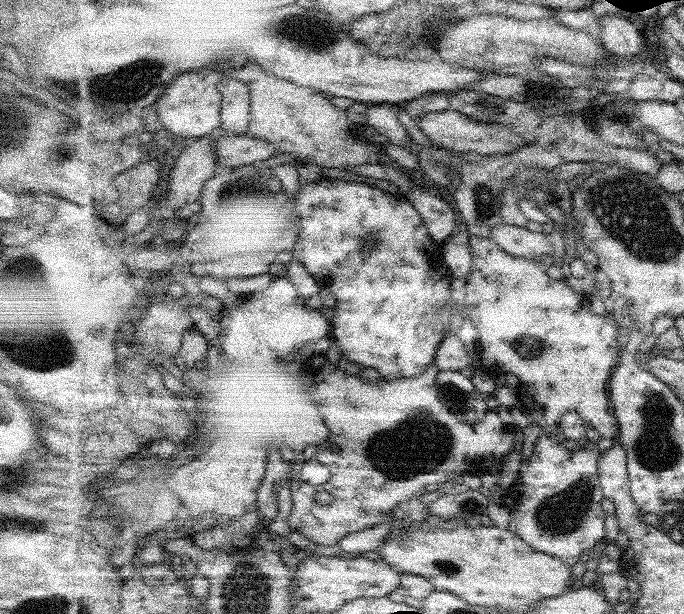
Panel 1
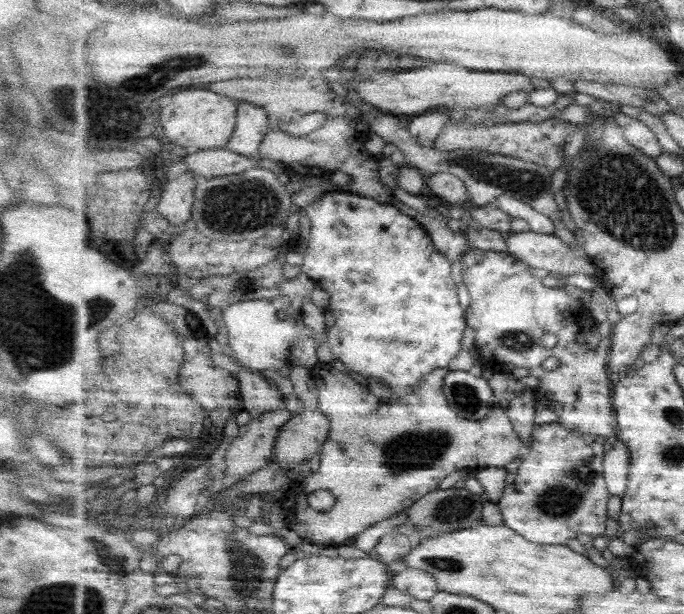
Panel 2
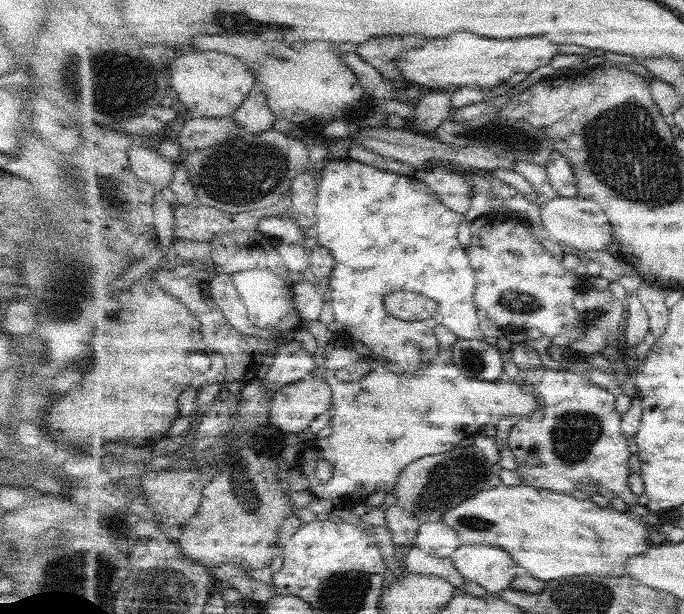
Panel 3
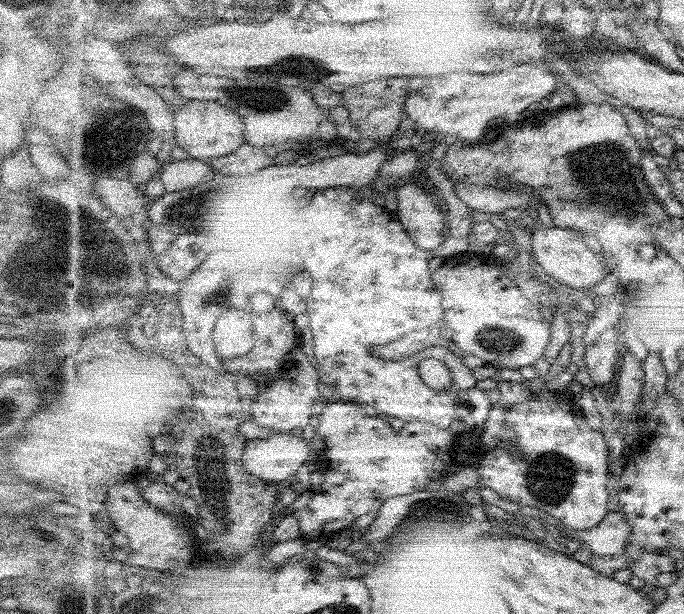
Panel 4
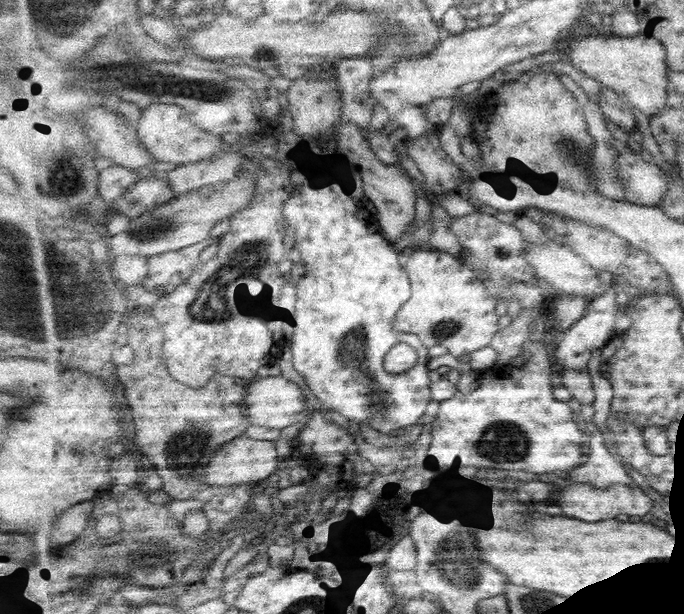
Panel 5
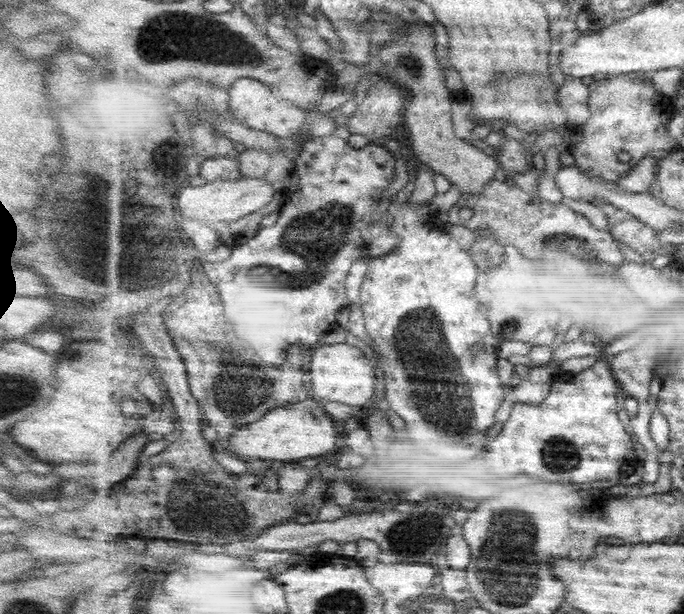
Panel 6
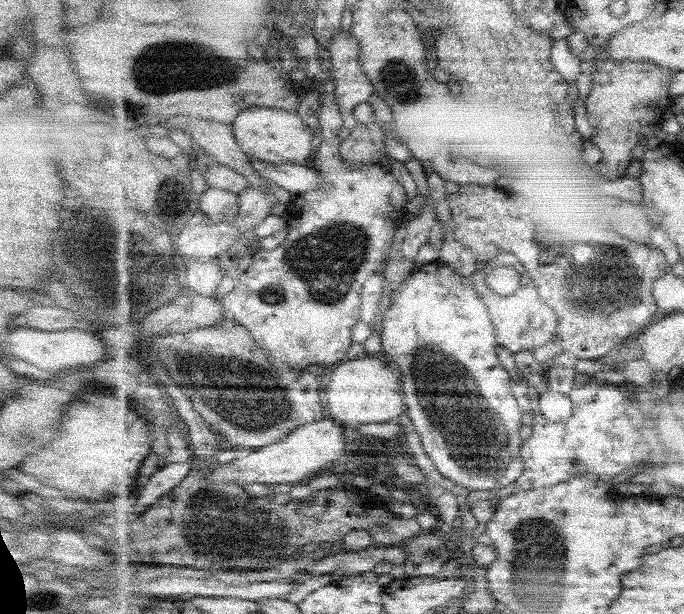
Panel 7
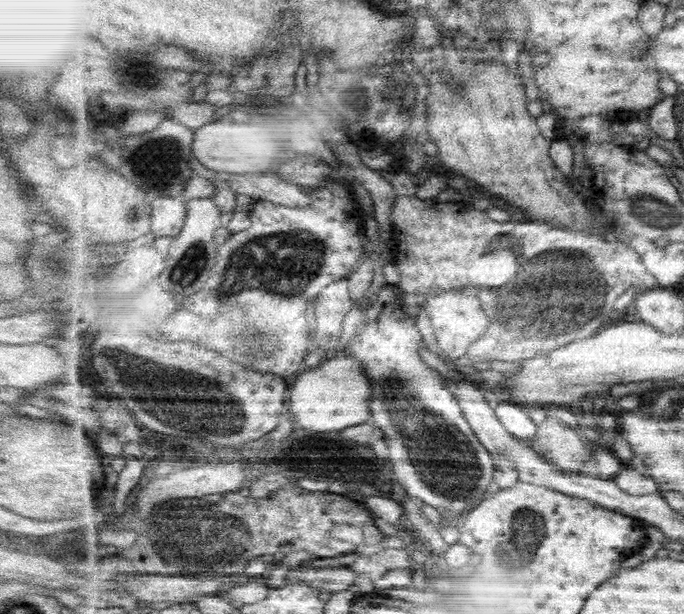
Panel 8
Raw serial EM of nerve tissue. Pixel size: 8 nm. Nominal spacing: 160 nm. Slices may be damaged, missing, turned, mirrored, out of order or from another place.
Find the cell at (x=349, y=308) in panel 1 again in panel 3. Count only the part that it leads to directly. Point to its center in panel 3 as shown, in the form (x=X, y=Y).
(x=391, y=236)

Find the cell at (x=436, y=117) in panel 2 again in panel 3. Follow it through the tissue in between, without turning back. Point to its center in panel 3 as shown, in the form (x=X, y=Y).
(x=434, y=110)

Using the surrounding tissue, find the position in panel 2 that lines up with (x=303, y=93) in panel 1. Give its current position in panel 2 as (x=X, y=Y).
(x=319, y=102)

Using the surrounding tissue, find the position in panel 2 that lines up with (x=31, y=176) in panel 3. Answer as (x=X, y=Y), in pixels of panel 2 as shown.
(x=18, y=220)

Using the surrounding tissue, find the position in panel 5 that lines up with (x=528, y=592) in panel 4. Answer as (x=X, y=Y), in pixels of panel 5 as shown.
(x=505, y=553)

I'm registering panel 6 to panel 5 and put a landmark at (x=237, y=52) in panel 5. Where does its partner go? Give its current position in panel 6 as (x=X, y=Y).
(x=329, y=35)

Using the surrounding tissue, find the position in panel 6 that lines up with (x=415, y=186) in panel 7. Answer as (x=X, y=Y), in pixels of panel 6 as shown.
(x=411, y=171)

